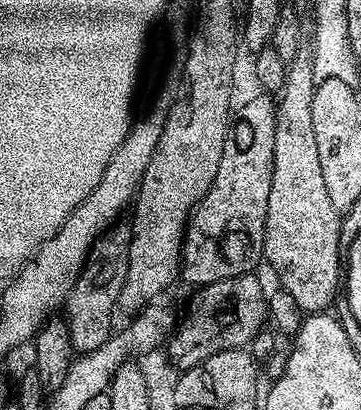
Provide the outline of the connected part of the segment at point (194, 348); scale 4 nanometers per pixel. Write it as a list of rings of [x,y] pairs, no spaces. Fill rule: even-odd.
[[[247,272],[228,276],[193,291],[186,315],[183,318],[181,315],[164,346],[175,371],[192,368],[216,352],[240,350],[251,345],[249,342],[262,330],[262,321],[265,323],[268,318],[268,298],[264,290],[262,294],[262,282],[256,275]]]

